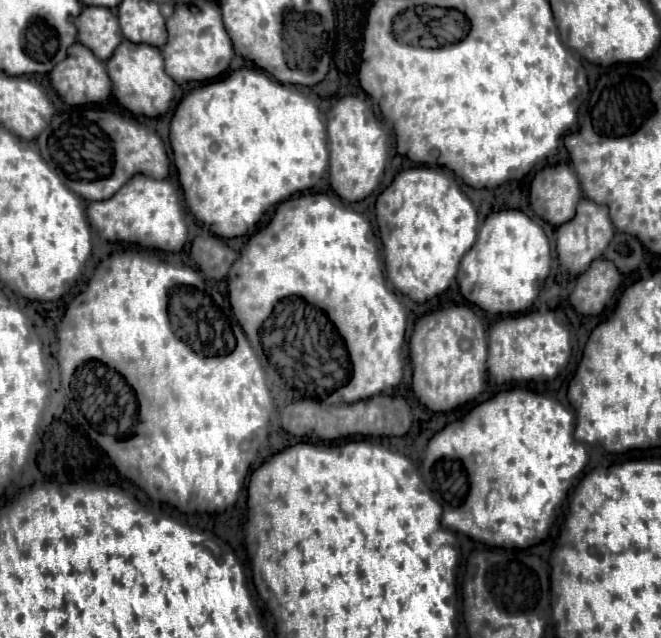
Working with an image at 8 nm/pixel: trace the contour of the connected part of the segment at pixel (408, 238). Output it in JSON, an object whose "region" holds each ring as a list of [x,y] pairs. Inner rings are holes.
{"region":[[[421,166],[399,172],[393,184],[377,198],[377,224],[383,240],[387,276],[393,286],[413,302],[427,302],[443,294],[457,276],[461,258],[477,240],[477,212],[455,176],[439,167]]]}

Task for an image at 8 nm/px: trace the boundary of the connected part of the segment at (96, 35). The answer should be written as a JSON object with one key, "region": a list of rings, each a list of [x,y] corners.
{"region":[[[85,6],[83,12],[73,18],[79,30],[79,42],[93,50],[97,58],[107,62],[117,46],[123,42],[123,34],[113,10],[101,6]]]}

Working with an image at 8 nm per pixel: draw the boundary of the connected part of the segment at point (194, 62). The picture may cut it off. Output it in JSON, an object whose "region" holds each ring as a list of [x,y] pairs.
{"region":[[[195,2],[199,12],[191,12],[187,6],[177,6],[173,16],[167,20],[169,42],[161,48],[165,58],[165,72],[177,82],[207,82],[229,70],[233,58],[233,46],[221,20],[221,8],[217,2]]]}

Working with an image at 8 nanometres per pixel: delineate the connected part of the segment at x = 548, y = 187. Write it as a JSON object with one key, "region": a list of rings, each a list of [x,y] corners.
{"region":[[[561,164],[549,166],[541,172],[537,172],[537,176],[531,182],[531,206],[533,206],[535,214],[555,228],[575,218],[575,208],[577,208],[581,196],[583,194],[581,194],[579,180],[569,166],[561,166]]]}

